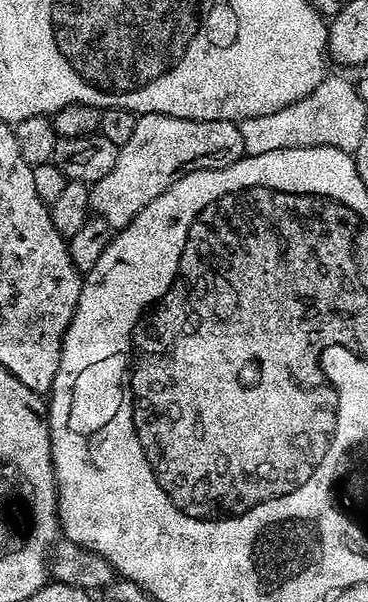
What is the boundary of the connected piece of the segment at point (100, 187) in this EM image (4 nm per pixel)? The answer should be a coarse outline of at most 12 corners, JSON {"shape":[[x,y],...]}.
{"shape":[[138,115],[89,207],[128,228],[180,176],[244,155],[234,121]]}

